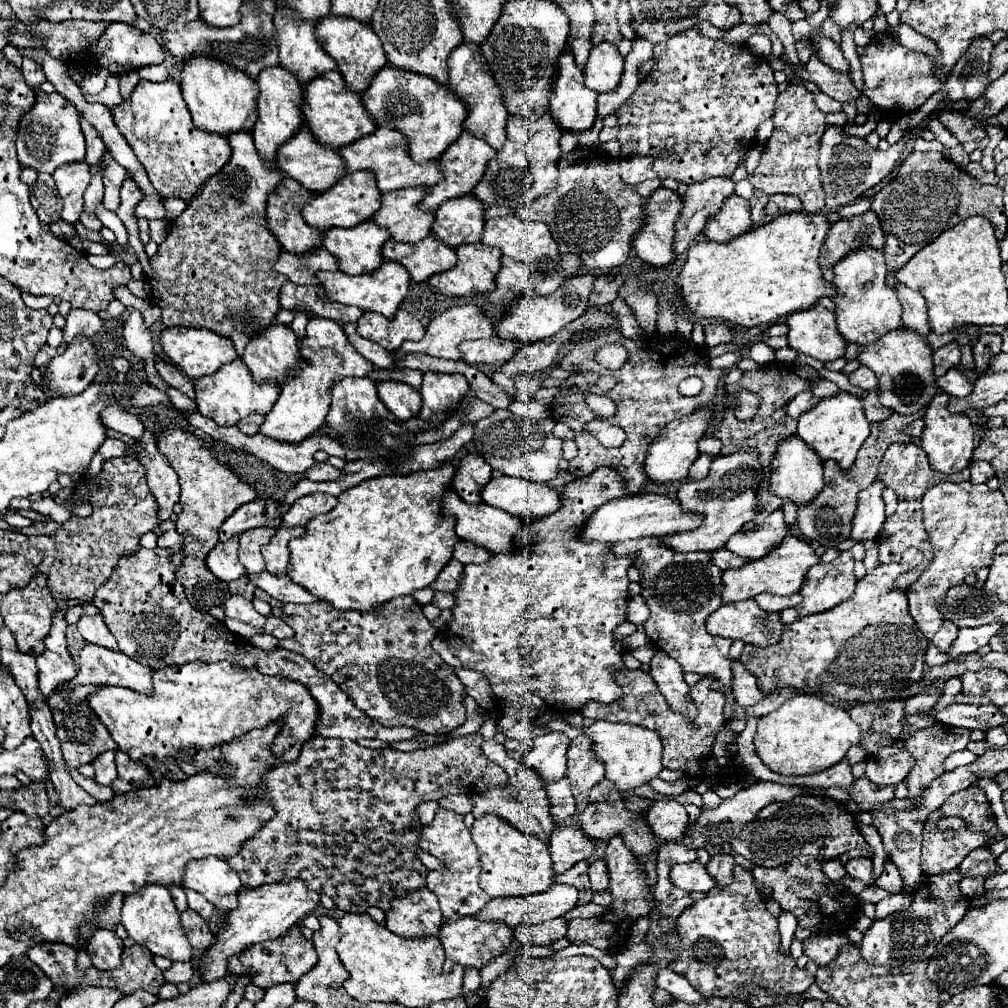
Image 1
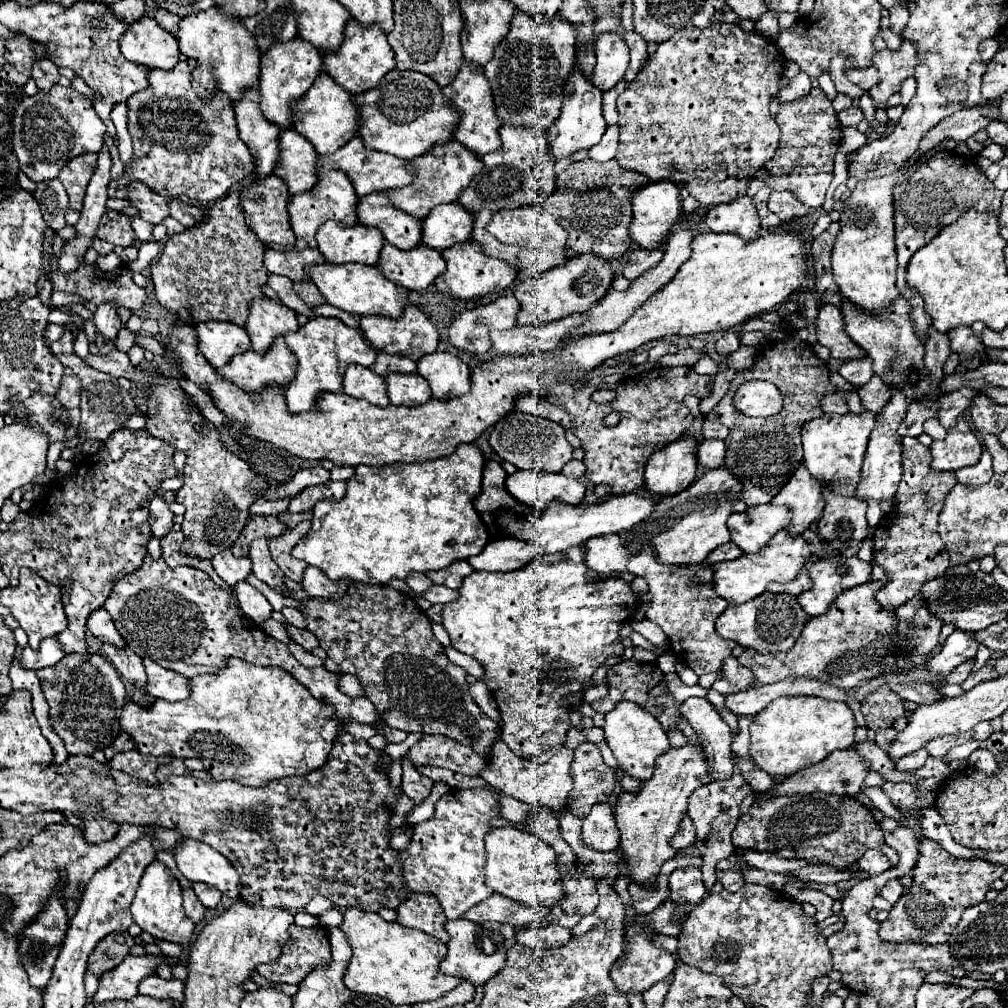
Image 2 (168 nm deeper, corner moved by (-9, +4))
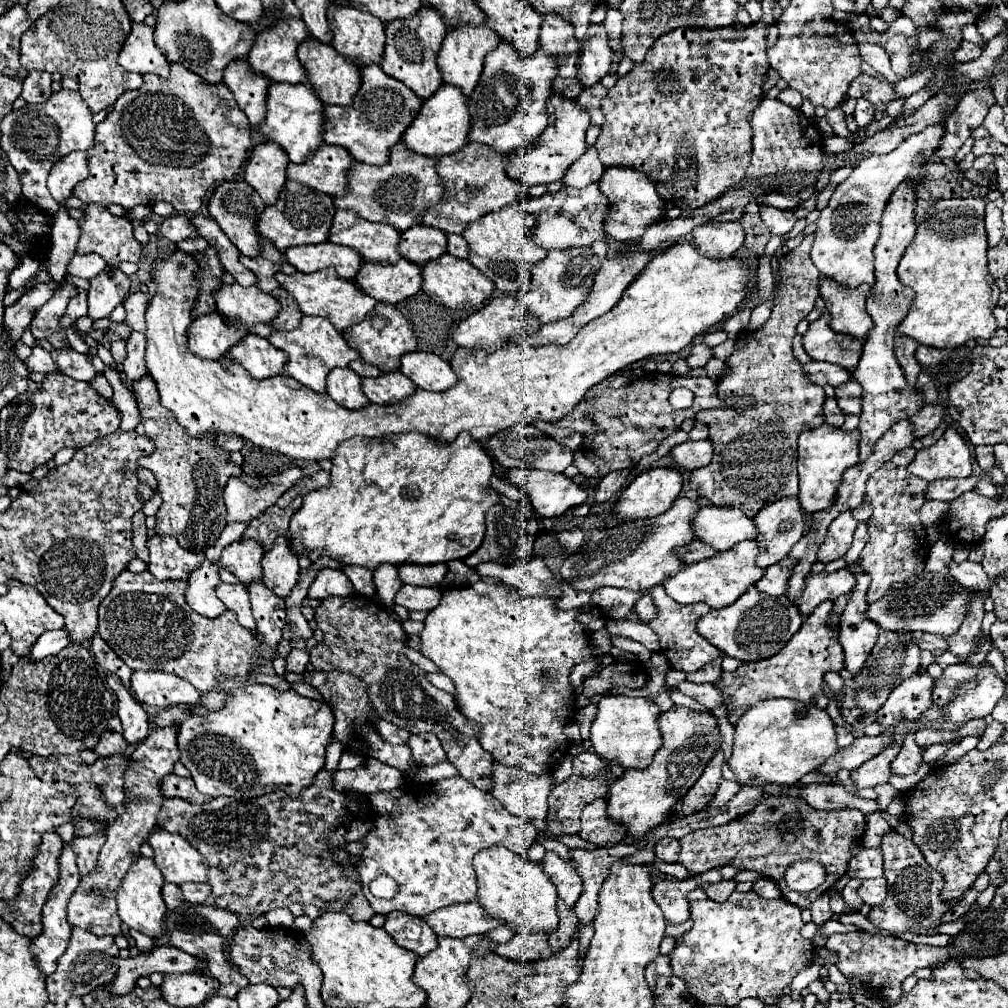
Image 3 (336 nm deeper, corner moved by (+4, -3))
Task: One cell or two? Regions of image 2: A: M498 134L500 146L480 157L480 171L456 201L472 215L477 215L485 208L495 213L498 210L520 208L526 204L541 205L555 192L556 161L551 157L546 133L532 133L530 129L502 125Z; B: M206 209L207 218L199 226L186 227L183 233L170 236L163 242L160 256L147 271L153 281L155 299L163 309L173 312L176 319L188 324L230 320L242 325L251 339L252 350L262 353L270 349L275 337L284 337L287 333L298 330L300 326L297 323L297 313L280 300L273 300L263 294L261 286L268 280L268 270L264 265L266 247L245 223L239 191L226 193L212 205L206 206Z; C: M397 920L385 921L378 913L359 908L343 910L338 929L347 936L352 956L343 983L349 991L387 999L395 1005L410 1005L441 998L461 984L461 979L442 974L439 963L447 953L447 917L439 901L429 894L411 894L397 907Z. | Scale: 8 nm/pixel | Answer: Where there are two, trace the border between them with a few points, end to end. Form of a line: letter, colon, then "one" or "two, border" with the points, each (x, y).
A: one
B: two, border (264, 295), (255, 297), (248, 304), (244, 327)
C: two, border (395, 921), (407, 927), (419, 929), (446, 944)

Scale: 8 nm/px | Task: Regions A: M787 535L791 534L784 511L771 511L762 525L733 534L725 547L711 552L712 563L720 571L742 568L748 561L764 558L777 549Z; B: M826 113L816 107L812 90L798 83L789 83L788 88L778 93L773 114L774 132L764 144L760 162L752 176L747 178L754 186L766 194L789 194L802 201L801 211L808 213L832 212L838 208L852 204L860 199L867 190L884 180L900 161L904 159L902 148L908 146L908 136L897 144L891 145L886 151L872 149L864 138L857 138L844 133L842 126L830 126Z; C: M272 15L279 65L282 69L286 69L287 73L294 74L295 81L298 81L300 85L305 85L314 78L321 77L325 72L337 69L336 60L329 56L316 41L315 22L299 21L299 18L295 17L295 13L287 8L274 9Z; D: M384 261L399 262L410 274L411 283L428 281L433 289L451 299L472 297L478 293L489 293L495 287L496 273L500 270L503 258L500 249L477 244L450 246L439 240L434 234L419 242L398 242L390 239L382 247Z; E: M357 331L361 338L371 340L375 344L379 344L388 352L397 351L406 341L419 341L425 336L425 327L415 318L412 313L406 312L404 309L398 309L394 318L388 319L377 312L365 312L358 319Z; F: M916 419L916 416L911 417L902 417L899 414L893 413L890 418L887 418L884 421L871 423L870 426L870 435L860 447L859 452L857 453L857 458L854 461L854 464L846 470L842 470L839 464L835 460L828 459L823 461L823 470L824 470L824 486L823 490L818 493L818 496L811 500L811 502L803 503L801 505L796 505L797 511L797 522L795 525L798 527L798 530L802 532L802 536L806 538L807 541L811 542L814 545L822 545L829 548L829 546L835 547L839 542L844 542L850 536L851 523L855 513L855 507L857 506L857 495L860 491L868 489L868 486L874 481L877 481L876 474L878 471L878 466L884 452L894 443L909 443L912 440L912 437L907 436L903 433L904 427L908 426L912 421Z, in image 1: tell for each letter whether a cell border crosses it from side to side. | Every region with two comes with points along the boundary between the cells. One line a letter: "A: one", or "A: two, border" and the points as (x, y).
A: two, border (724, 547), (737, 553), (749, 560)
B: two, border (828, 124), (820, 136), (816, 161), (824, 195), (825, 209)
C: one
D: two, border (455, 247), (456, 260), (454, 264), (448, 269), (434, 273), (428, 280)
E: one
F: one

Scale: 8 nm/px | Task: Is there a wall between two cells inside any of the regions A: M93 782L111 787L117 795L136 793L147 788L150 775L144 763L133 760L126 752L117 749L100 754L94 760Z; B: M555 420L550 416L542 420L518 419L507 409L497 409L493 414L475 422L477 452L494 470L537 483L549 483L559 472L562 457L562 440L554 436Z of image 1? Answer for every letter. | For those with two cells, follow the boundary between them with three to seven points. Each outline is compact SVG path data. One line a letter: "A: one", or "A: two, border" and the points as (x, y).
A: two, border (116, 751), (114, 754), (116, 776), (111, 786)
B: one

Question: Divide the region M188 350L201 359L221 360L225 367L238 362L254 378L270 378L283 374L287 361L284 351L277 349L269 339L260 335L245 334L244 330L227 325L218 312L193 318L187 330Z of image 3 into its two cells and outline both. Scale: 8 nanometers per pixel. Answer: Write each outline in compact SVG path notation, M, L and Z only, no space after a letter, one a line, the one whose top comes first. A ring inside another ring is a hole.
M216 312L193 318L187 330L188 350L201 359L221 360L244 336L243 329L227 325Z
M245 334L242 340L221 358L223 366L238 362L254 378L282 375L286 361L284 351L277 349L269 339L253 334Z

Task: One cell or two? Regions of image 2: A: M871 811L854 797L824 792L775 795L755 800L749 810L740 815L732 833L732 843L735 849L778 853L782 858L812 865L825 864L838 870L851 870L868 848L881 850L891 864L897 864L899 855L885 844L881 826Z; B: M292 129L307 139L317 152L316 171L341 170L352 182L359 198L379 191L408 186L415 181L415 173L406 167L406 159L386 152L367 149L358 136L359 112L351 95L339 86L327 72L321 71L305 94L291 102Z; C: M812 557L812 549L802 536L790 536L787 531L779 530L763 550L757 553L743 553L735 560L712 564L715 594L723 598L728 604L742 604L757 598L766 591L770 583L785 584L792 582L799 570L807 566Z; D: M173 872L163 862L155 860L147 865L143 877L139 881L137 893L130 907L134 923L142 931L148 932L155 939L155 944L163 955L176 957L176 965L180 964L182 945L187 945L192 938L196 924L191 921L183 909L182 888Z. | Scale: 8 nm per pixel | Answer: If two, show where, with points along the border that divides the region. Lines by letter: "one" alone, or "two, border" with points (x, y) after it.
A: one
B: two, border (357, 136), (351, 137), (343, 145), (330, 153), (317, 155)
C: one
D: two, border (155, 939), (166, 939), (181, 945)

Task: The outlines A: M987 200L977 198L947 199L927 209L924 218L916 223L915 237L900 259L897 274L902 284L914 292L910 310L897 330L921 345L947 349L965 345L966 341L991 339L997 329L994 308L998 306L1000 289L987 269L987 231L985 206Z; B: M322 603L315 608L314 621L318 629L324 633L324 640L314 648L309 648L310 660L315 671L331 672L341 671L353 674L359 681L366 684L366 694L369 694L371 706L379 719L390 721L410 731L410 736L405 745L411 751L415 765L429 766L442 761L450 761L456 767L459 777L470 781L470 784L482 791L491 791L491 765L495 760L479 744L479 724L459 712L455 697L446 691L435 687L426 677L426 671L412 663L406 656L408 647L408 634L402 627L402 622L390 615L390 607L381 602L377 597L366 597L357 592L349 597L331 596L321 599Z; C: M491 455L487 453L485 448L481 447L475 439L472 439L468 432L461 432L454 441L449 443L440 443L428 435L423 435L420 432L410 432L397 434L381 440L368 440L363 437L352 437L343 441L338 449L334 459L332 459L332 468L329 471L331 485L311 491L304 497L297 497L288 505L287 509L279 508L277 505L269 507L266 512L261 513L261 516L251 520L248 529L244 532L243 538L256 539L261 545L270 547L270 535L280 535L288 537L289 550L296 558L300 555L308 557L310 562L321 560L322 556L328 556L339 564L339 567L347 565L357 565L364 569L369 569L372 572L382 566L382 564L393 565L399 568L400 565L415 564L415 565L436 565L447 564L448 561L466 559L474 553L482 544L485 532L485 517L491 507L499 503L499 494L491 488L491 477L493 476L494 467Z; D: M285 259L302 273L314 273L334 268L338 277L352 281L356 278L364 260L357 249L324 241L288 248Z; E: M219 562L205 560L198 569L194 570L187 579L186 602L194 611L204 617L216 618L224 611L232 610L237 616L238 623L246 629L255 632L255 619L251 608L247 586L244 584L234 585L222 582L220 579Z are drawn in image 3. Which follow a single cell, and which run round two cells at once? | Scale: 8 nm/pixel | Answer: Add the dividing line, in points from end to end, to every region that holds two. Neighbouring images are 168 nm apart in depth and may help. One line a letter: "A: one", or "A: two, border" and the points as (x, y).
A: one
B: two, border (413, 735), (421, 733), (433, 734), (439, 741), (448, 760)
C: two, border (303, 497), (300, 507), (289, 521), (288, 536)
D: one
E: two, border (222, 582), (215, 592), (227, 609)

